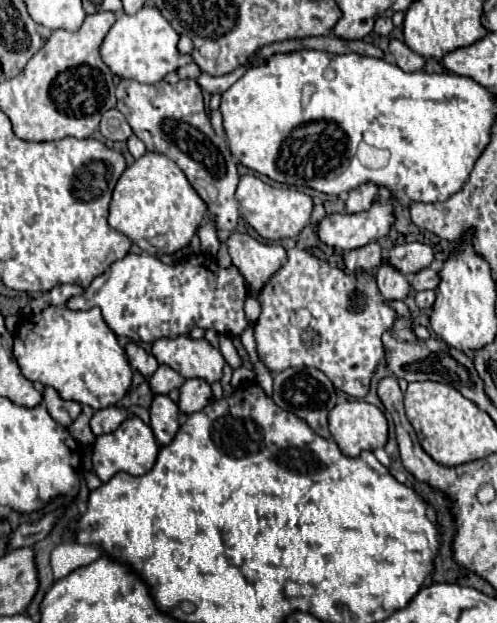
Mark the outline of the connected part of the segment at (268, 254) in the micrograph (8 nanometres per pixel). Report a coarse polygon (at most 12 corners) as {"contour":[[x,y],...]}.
{"contour":[[233,233],[233,265],[253,291],[287,263],[279,243]]}

